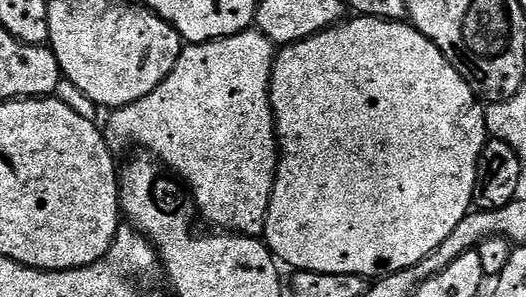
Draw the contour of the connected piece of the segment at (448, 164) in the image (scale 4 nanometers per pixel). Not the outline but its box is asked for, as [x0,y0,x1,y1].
[262,17,489,281]

